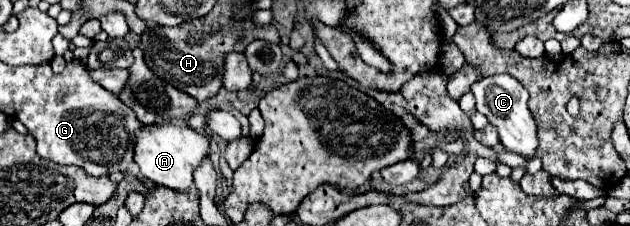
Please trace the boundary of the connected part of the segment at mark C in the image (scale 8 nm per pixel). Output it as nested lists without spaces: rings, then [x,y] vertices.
[[[508,75],[484,77],[476,85],[472,85],[472,93],[476,97],[476,111],[486,115],[488,123],[498,129],[498,139],[506,151],[522,155],[526,161],[536,157],[538,137],[536,137],[536,121],[528,109],[528,91]]]

